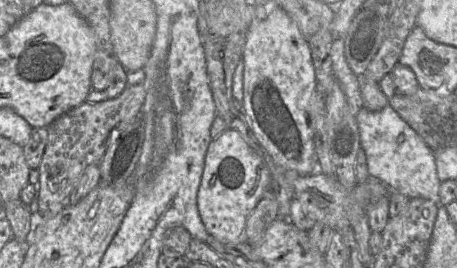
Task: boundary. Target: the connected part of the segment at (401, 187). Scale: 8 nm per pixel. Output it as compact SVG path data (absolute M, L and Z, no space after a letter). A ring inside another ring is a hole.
M389 104L379 111L363 107L356 119L369 175L382 181L391 191L399 192L409 199L424 198L440 204L441 181L437 176L435 152L398 113Z

